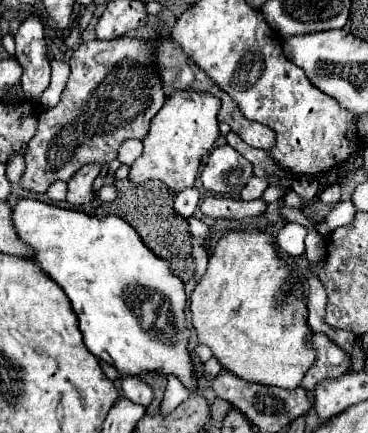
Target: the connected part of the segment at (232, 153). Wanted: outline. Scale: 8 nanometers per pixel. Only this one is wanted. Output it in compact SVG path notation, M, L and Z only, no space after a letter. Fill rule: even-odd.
M232 146L212 150L202 174L202 188L218 196L238 196L252 176L252 164Z

